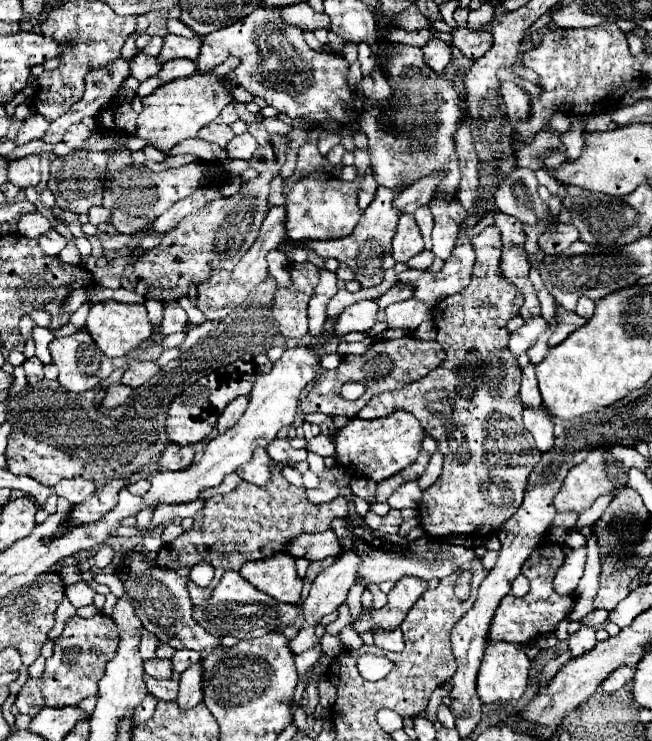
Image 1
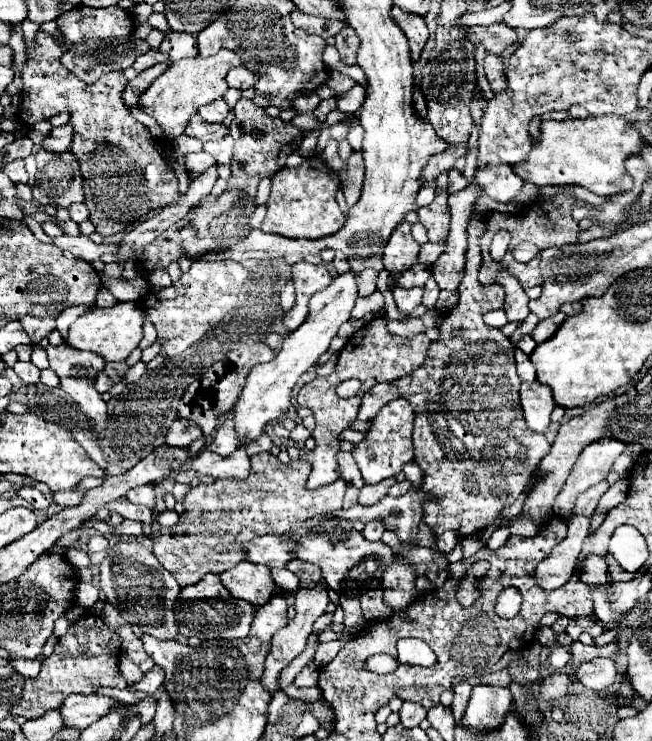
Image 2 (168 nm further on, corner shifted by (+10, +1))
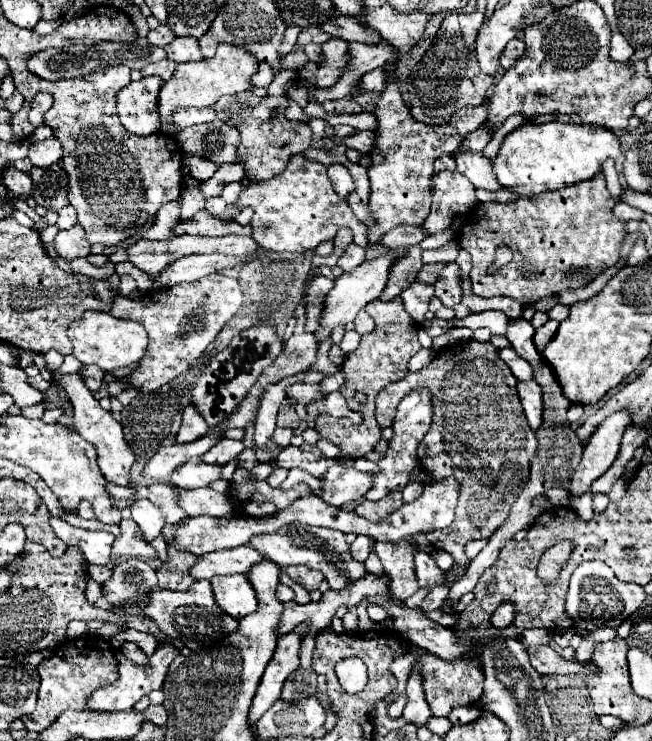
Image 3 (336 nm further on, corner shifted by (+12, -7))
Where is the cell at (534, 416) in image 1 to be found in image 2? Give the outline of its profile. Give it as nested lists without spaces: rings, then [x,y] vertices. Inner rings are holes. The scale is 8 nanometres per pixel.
[[[538,381],[522,383],[520,399],[528,427],[536,433],[546,433],[550,425],[550,413],[556,407],[550,387],[544,387],[544,383]]]

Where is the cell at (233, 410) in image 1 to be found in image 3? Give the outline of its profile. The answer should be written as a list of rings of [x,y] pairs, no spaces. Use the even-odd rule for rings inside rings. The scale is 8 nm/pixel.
[[[220,439],[220,441],[212,447],[212,451],[208,451],[208,453],[204,453],[204,455],[202,455],[202,459],[204,459],[204,463],[224,465],[224,463],[228,463],[230,459],[234,459],[238,453],[242,453],[242,449],[244,449],[242,441],[234,441],[234,439]]]

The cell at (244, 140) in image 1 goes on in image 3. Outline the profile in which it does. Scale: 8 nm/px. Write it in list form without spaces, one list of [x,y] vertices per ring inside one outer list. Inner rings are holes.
[[[186,155],[184,157],[184,163],[190,167],[190,175],[194,179],[198,179],[198,181],[212,177],[216,173],[216,169],[220,167],[218,163],[212,163],[208,159],[200,159],[198,155]]]

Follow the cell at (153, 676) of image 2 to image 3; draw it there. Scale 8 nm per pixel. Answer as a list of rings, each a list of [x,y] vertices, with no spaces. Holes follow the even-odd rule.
[[[162,641],[158,651],[150,657],[150,663],[146,667],[138,667],[138,665],[130,663],[126,657],[118,657],[118,663],[120,663],[120,677],[118,677],[118,681],[108,685],[108,687],[102,687],[96,693],[92,693],[92,697],[88,697],[88,701],[86,701],[86,709],[90,709],[90,711],[104,711],[104,713],[132,709],[144,695],[150,695],[152,691],[162,687],[166,671],[168,671],[168,665],[172,663],[172,659],[176,655],[178,655],[178,649],[172,643]]]

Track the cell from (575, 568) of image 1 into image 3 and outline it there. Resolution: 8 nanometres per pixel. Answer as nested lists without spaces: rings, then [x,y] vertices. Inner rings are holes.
[[[564,539],[562,543],[546,549],[544,555],[540,557],[540,563],[538,563],[538,579],[544,585],[554,583],[558,579],[560,571],[570,561],[572,551],[574,551],[574,541],[570,541],[570,539]]]

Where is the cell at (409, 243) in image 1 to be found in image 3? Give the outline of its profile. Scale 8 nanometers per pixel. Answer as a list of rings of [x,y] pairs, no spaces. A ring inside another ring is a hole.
[[[412,245],[406,249],[404,257],[400,257],[392,263],[390,273],[388,273],[388,283],[378,299],[390,301],[390,299],[398,297],[410,283],[416,281],[420,267],[422,267],[422,249],[420,249],[420,245]]]

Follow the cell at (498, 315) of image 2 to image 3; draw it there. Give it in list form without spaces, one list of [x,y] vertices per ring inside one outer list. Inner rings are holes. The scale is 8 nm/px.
[[[482,311],[482,313],[468,315],[464,319],[464,327],[470,327],[470,329],[488,327],[492,331],[492,335],[504,335],[506,323],[508,323],[508,317],[502,311]]]

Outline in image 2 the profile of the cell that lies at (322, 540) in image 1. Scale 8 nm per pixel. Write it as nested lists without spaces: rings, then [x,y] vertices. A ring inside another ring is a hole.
[[[262,535],[242,543],[246,561],[266,565],[266,567],[284,567],[292,559],[294,543],[278,539],[276,535]]]

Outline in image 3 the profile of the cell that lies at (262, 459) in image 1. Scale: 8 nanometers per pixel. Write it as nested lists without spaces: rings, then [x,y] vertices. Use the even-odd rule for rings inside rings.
[[[196,457],[196,459],[190,459],[188,463],[180,465],[172,473],[170,481],[176,487],[196,489],[196,487],[206,487],[208,483],[220,479],[220,473],[222,473],[222,467],[220,465],[208,465],[200,457]]]

